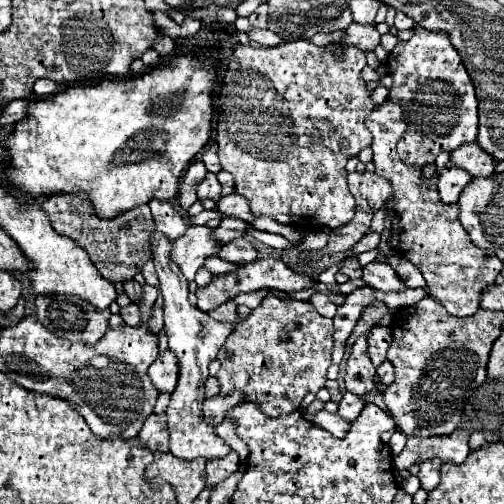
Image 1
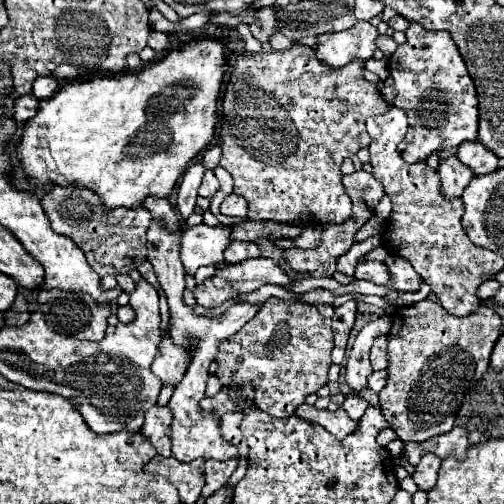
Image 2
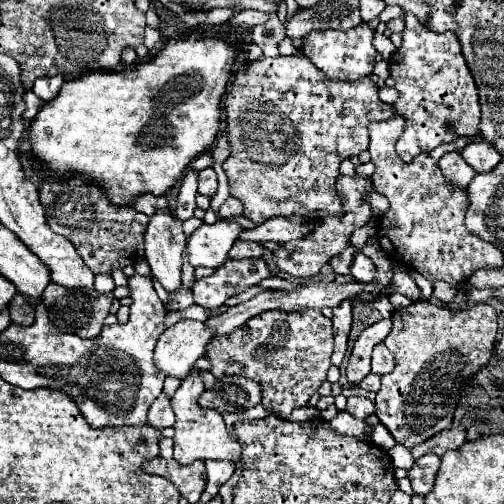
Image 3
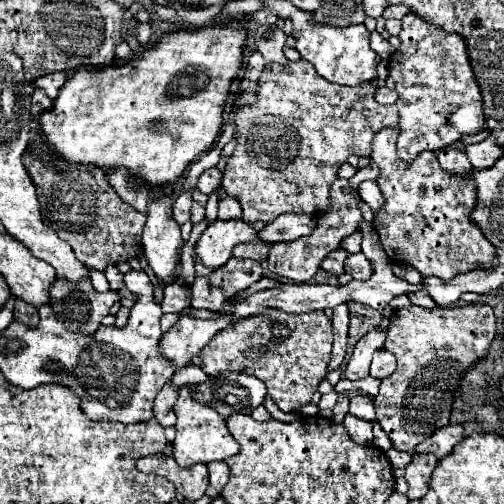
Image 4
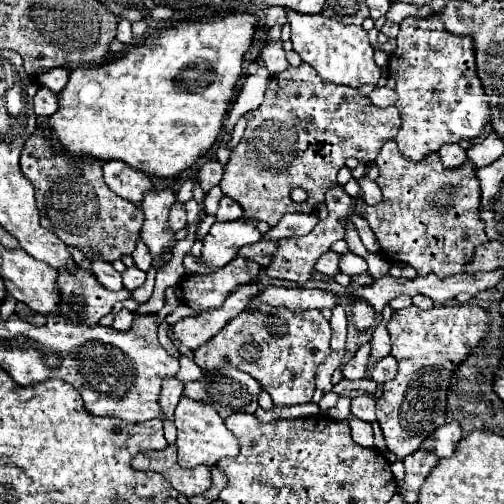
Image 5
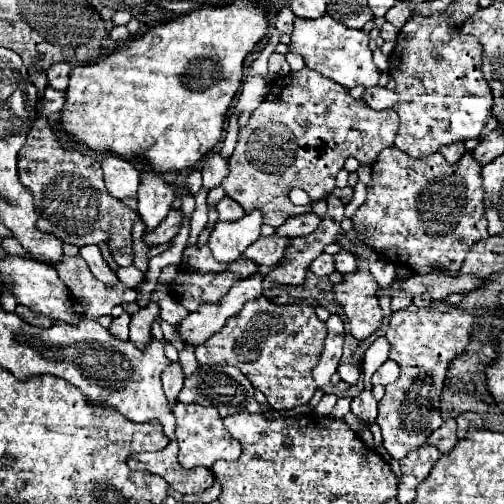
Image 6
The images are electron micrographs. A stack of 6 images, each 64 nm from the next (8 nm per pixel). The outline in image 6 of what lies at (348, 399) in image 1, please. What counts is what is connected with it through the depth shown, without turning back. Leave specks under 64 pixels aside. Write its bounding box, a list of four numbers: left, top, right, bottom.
[352,386,378,422]

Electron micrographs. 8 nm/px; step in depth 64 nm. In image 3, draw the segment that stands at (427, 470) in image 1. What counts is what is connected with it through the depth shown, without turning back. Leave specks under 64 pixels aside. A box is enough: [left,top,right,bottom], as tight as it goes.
[408,452,440,496]

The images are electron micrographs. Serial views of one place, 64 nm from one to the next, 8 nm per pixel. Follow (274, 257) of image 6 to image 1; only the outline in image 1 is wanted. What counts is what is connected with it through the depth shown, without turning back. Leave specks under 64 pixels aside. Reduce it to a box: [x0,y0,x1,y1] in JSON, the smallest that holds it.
[218,238,256,264]

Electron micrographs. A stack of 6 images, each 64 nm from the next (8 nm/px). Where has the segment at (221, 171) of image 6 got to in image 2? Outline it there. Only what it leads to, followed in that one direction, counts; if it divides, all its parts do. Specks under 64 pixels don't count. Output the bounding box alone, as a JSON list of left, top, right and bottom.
[198,170,218,198]

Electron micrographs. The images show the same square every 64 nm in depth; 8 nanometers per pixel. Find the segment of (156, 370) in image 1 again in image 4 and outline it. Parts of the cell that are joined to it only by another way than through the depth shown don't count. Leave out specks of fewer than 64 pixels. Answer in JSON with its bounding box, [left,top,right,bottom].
[160,310,230,368]

